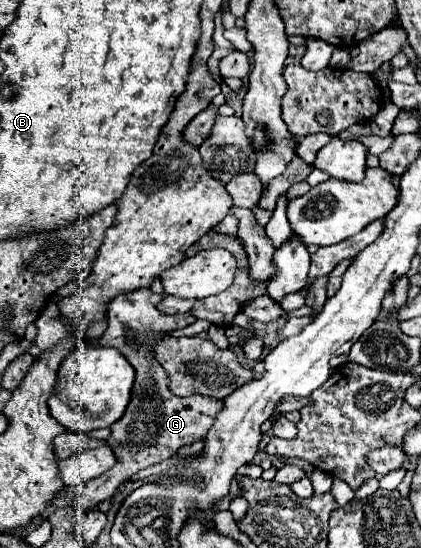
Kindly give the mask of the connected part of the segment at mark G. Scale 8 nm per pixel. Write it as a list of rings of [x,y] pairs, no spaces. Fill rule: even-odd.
[[[151,287],[135,289],[129,293],[121,293],[119,297],[113,297],[107,307],[107,331],[99,339],[103,347],[113,347],[135,367],[135,385],[131,403],[117,423],[111,425],[111,435],[107,439],[107,445],[117,455],[117,463],[103,475],[91,479],[81,495],[75,499],[75,509],[79,515],[85,515],[89,509],[97,507],[101,501],[113,497],[115,489],[125,483],[131,475],[137,471],[161,463],[169,457],[173,457],[179,447],[201,441],[207,435],[207,429],[211,427],[211,421],[215,421],[215,415],[223,409],[223,401],[203,395],[191,395],[191,397],[177,397],[169,393],[167,389],[167,373],[163,373],[163,367],[153,359],[151,349],[155,347],[155,341],[165,333],[173,329],[183,329],[195,321],[191,313],[187,315],[163,315],[157,311],[155,303],[161,301],[161,295],[153,293]]]

